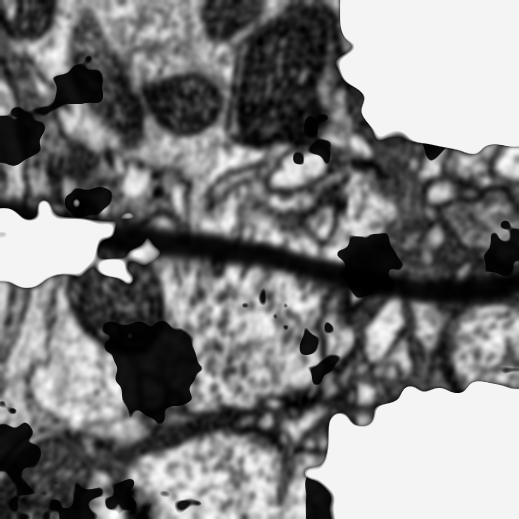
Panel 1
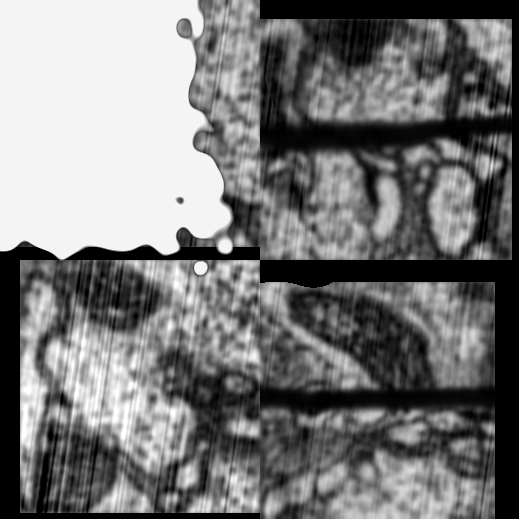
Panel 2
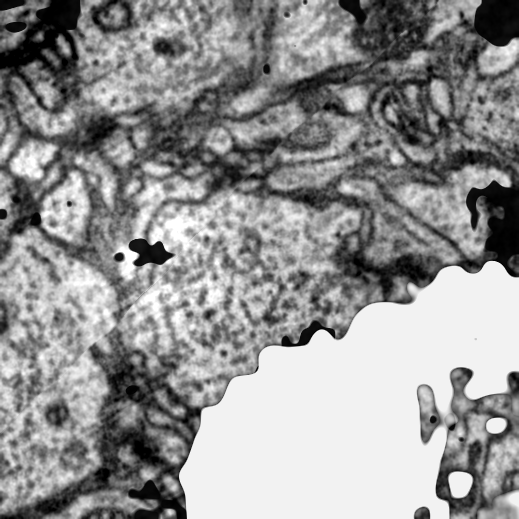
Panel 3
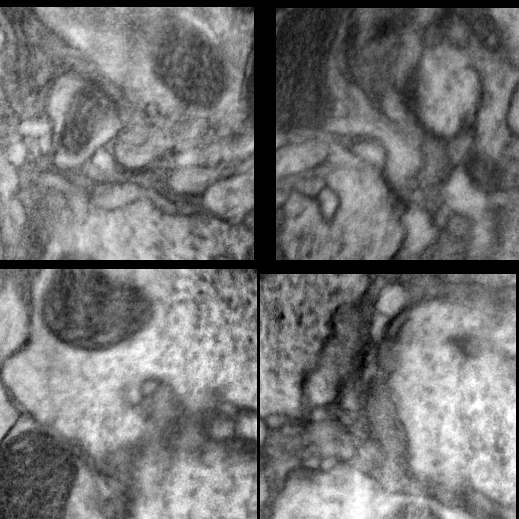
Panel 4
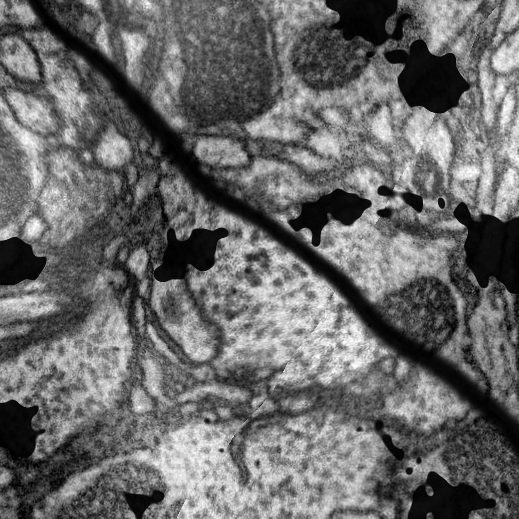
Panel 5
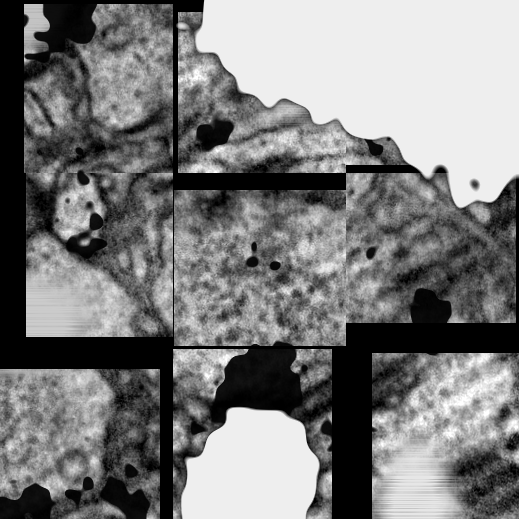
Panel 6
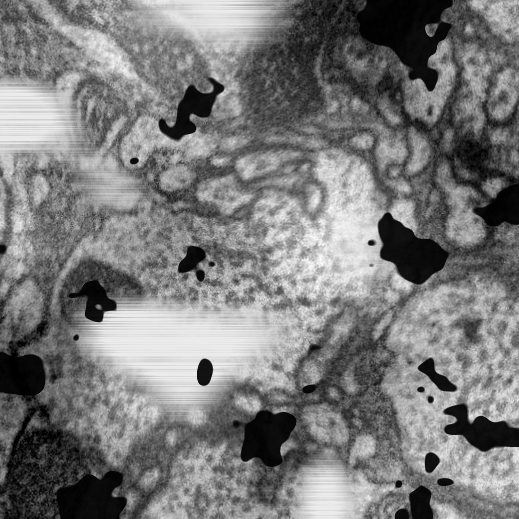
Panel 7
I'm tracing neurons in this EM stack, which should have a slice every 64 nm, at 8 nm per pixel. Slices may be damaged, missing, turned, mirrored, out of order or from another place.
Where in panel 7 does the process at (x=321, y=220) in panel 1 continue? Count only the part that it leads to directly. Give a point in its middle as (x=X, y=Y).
(x=314, y=195)

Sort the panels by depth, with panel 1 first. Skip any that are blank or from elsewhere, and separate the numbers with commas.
1, 5, 4, 7, 2, 6, 3

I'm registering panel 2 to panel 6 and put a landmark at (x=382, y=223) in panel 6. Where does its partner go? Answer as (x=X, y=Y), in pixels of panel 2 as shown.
(x=369, y=517)

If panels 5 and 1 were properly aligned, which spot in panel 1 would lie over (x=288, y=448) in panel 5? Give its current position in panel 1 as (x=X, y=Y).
(x=239, y=470)

